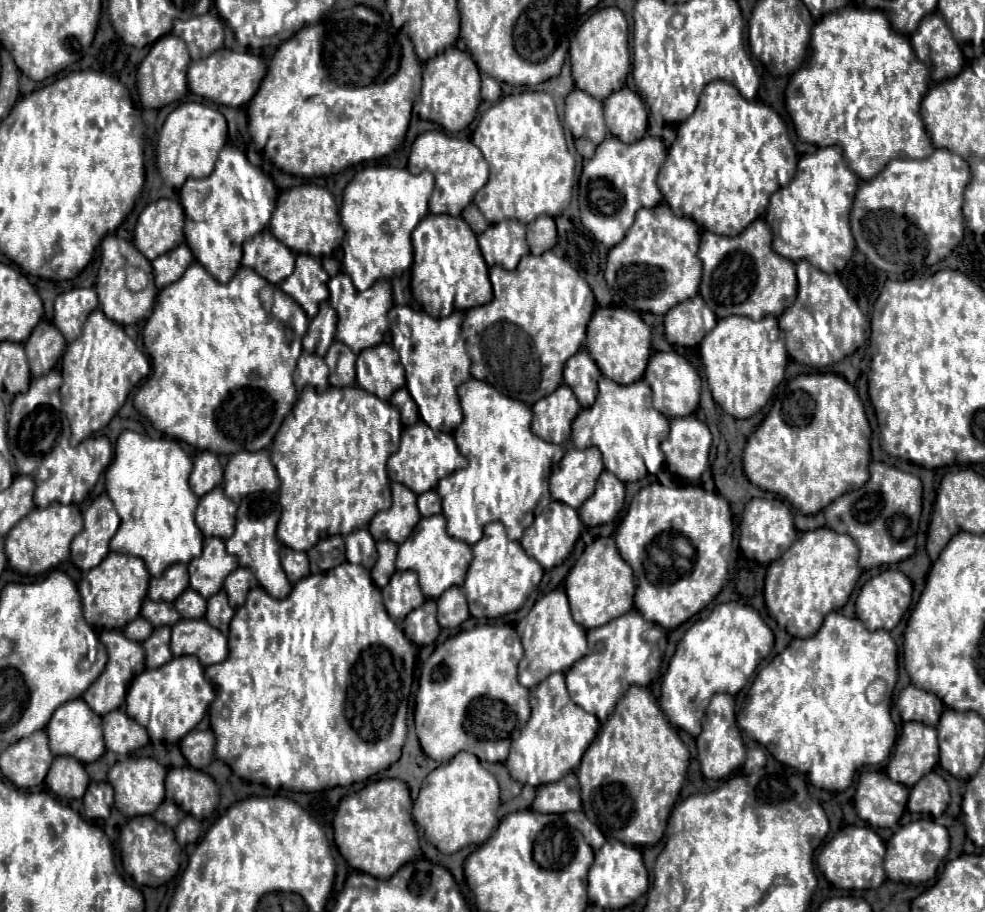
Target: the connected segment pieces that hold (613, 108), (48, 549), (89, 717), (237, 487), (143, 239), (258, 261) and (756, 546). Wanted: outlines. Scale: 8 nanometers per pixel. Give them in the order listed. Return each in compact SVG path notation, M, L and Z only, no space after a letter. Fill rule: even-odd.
M623 87L611 93L605 101L605 123L607 129L619 137L623 143L639 141L647 131L647 109L643 99Z
M53 503L45 509L33 509L25 519L21 519L5 539L5 553L8 566L19 573L39 575L47 573L59 563L69 559L69 545L75 535L83 529L83 517L77 505Z
M73 699L73 701L63 703L53 713L45 731L49 735L49 747L51 747L53 755L71 755L71 757L79 759L81 763L93 763L105 753L101 717L95 715L95 711L91 711L87 707L87 703L83 703L83 699Z
M261 449L257 453L239 451L229 457L223 489L233 503L239 505L241 499L249 493L277 491L277 487L279 477L275 475L275 465L271 463L267 449Z
M159 199L149 203L135 225L133 243L149 259L157 259L171 247L185 241L183 207L175 199Z
M265 229L243 245L243 265L279 285L295 269L295 255Z
M751 499L745 507L743 519L741 519L741 535L739 535L739 547L745 557L755 559L763 565L779 559L791 543L797 539L797 531L793 525L793 515L789 507L781 499Z

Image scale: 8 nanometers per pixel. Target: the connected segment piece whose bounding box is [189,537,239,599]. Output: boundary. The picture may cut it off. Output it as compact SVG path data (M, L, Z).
M205 537L203 555L189 563L191 589L209 599L211 595L215 595L215 591L221 591L223 579L227 579L227 575L235 571L235 567L239 567L237 559L225 551L225 541Z

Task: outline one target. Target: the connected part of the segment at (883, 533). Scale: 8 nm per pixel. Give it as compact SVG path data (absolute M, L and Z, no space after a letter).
M871 463L869 471L871 471L871 479L861 489L841 495L825 509L827 527L833 531L845 531L857 543L857 547L861 551L859 565L863 569L873 569L879 565L893 565L893 563L899 563L899 561L911 557L915 553L917 527L919 527L919 517L921 517L921 481L919 481L919 477L899 471L897 467L889 467L885 463Z

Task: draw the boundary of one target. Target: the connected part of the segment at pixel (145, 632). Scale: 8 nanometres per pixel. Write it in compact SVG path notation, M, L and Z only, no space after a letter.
M137 617L135 621L131 621L127 627L125 627L125 637L129 637L131 641L145 641L149 635L151 635L151 631L153 631L153 627L151 627L151 623L147 623L147 619L143 619L143 617Z

